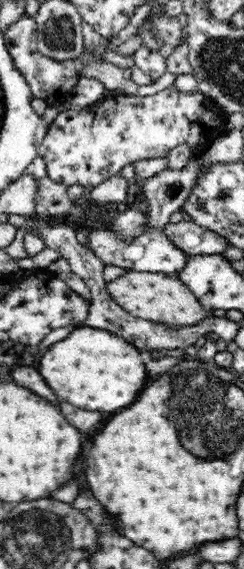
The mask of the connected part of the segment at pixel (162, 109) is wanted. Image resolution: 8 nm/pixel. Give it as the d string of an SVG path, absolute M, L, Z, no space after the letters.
M170 85L161 92L147 96L109 91L99 102L78 111L73 108L61 111L48 125L38 156L44 158L47 174L51 180L68 187L81 184L84 188L97 188L99 184L109 180L135 160L167 157L170 150L181 143L207 145L211 139L225 132L226 119L225 111L199 90L189 94Z

